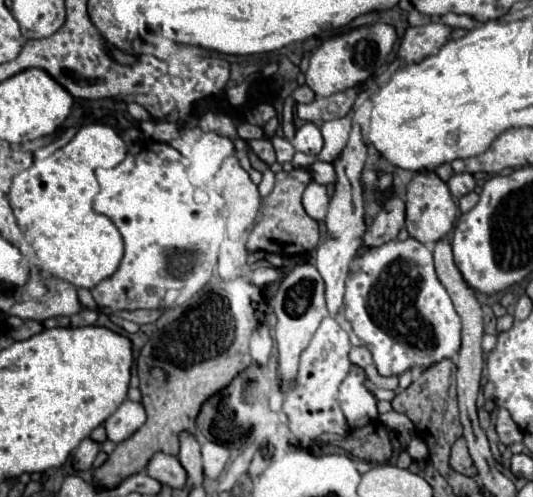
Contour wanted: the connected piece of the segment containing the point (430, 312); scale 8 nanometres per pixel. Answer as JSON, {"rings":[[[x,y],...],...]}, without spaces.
{"rings":[[[415,239],[389,241],[379,247],[367,247],[349,263],[345,281],[345,301],[337,313],[337,323],[347,331],[353,347],[367,347],[373,355],[373,365],[383,377],[399,377],[409,369],[427,369],[443,359],[451,359],[461,347],[461,319],[437,279],[433,267],[433,253]]]}

